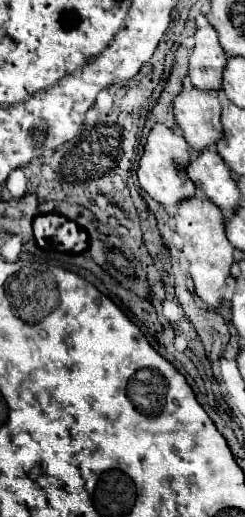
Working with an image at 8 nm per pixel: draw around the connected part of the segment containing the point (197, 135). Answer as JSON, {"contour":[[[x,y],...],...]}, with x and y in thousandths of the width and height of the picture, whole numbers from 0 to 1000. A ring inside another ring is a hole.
{"contour":[[[767,164],[702,191],[702,203],[718,238],[792,292],[841,288],[906,265],[890,176],[824,176]]]}

